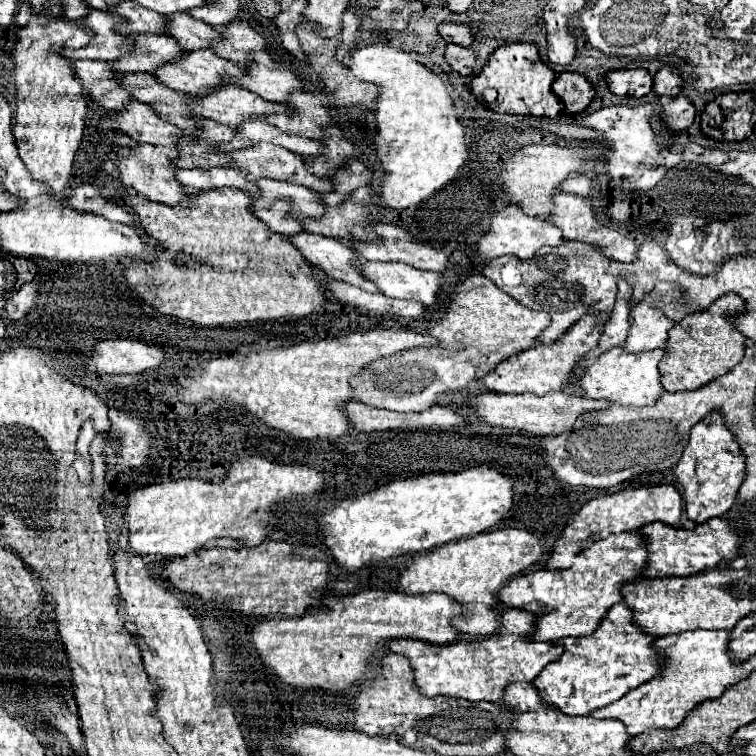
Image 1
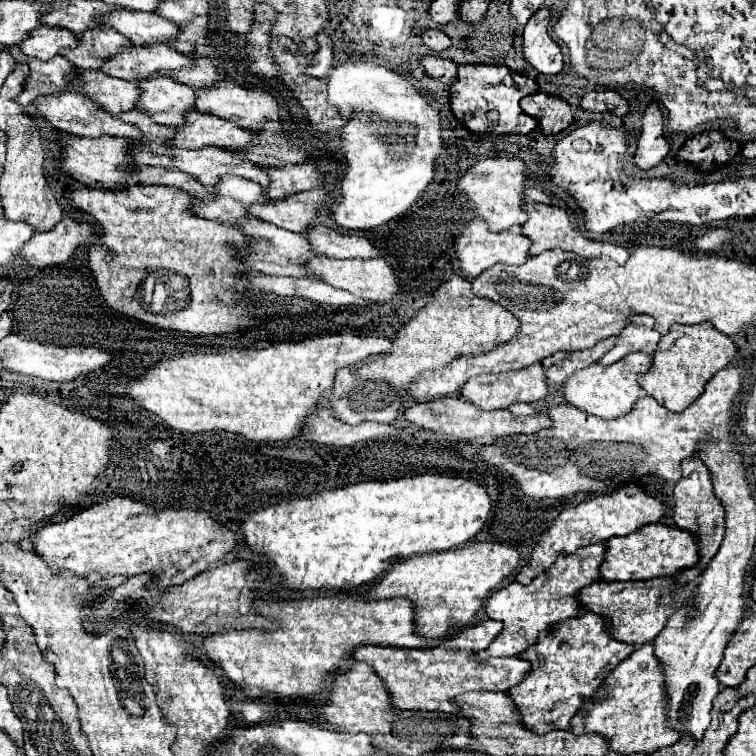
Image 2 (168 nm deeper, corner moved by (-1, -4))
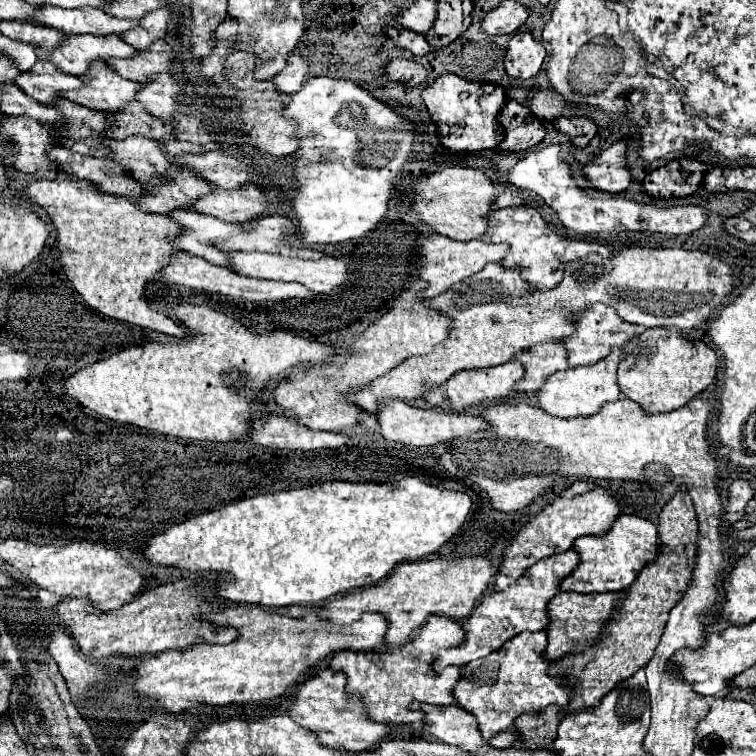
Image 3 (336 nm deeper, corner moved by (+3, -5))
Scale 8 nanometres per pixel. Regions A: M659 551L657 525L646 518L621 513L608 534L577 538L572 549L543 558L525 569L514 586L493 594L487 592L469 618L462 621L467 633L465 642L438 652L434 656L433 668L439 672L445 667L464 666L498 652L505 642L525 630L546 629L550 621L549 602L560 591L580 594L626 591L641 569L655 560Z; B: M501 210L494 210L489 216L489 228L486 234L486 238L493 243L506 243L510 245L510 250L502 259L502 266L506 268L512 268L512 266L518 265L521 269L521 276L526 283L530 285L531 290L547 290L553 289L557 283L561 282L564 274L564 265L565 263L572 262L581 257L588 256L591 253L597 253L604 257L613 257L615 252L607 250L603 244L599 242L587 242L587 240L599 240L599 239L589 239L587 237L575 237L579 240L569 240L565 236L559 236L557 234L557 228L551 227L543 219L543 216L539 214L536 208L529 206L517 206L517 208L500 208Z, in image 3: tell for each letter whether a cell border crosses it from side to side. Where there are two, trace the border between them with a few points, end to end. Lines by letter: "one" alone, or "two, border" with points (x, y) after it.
A: two, border (572, 549), (579, 556), (578, 564), (560, 582), (559, 587), (561, 590)
B: one

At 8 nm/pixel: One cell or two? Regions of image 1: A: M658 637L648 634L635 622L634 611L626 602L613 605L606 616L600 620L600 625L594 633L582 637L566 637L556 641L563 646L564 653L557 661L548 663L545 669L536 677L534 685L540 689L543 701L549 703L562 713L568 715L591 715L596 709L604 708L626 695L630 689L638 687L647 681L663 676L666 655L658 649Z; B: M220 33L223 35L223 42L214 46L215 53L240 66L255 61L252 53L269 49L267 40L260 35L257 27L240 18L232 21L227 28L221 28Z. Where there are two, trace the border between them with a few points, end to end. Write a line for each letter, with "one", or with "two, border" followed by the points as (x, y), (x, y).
A: one
B: one

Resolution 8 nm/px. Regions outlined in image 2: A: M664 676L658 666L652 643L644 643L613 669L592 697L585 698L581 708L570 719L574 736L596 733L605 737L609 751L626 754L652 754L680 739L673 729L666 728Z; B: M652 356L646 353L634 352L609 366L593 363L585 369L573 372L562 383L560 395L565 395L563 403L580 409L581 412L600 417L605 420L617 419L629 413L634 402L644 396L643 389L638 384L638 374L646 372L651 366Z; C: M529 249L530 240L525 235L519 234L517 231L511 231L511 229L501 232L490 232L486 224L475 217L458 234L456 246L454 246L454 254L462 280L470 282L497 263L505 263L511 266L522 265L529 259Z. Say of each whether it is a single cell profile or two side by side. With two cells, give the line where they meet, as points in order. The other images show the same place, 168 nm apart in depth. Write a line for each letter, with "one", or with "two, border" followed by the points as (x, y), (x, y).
A: one
B: one
C: one

